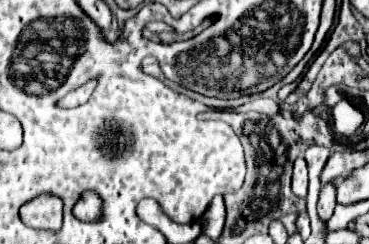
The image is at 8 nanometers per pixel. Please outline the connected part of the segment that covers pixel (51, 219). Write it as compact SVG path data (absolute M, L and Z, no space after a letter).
M42 194L20 208L22 222L30 228L62 226L62 200L58 196Z

